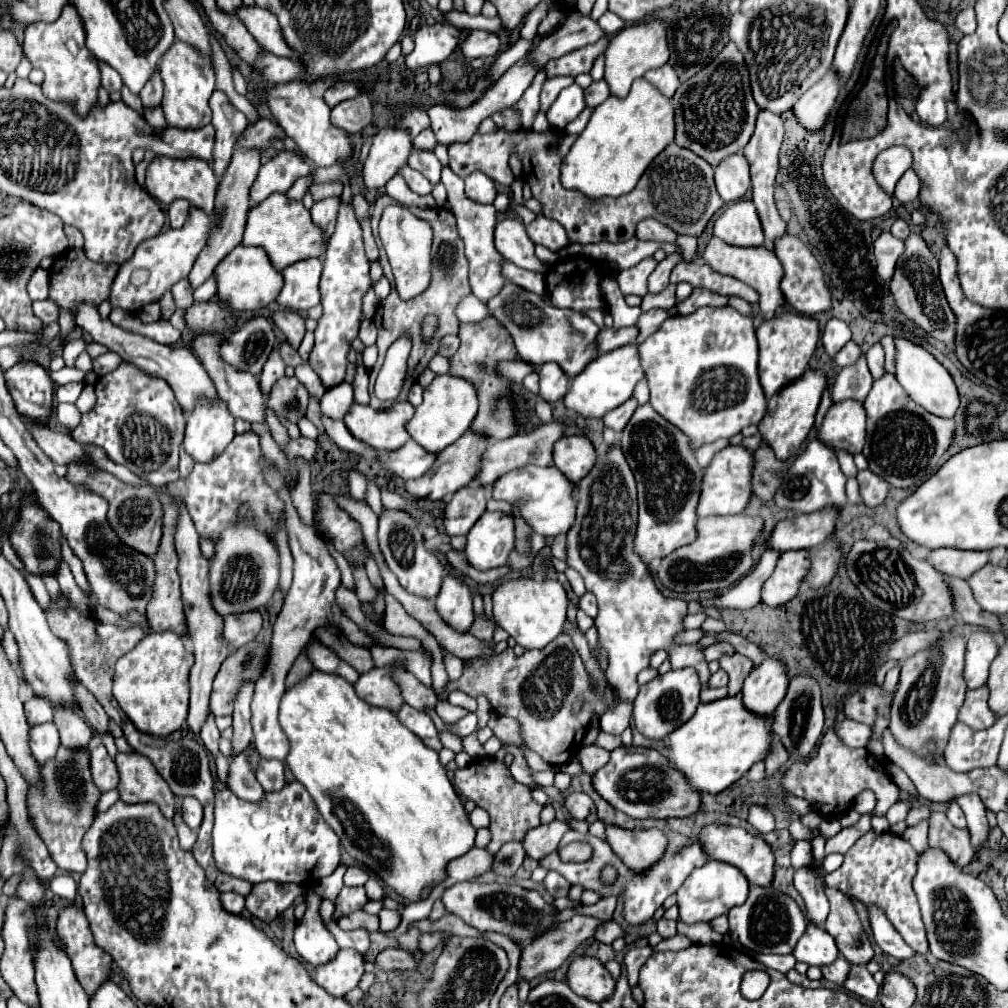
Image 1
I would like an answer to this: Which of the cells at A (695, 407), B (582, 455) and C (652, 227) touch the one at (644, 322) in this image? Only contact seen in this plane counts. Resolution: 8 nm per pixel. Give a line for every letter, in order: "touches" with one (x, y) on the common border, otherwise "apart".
A: touches (653, 332)
B: apart
C: apart

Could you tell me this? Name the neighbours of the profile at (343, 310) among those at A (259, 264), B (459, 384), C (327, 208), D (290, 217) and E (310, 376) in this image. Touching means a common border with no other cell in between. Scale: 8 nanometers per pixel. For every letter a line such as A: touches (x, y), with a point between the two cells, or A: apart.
A: apart
B: apart
C: touches (335, 220)
D: touches (324, 250)
E: touches (317, 374)

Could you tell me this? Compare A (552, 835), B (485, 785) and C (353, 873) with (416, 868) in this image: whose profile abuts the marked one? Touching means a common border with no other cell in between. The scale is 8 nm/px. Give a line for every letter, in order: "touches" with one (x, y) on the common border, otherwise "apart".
A: apart
B: touches (457, 791)
C: touches (360, 865)

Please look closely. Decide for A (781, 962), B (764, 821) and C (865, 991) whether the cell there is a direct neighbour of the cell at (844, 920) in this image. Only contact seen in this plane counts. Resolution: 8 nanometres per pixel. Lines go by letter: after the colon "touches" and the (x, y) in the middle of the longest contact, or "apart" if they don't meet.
A: apart
B: apart
C: touches (858, 964)

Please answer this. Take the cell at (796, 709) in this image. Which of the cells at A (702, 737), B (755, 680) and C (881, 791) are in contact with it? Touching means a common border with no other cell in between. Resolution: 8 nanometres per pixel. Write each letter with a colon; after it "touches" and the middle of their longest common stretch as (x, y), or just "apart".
A: touches (770, 725)
B: touches (781, 699)
C: touches (815, 749)

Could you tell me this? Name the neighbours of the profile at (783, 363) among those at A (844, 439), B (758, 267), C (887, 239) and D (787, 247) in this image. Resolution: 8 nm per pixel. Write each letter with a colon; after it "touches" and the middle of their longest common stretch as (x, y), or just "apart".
A: apart
B: touches (773, 317)
C: apart
D: touches (804, 315)

